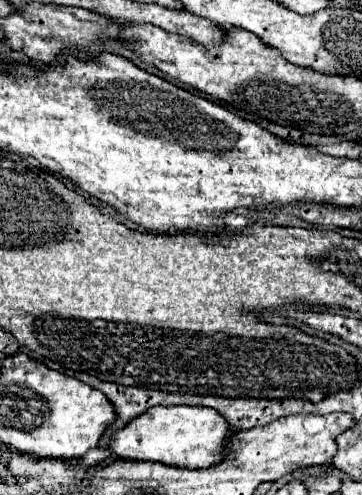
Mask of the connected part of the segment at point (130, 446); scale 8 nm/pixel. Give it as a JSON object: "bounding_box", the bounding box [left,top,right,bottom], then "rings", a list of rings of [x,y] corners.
{"bounding_box":[108,405,234,469],"rings":[[[158,405],[144,411],[140,417],[134,417],[128,425],[118,429],[108,449],[116,459],[134,459],[134,461],[156,461],[164,465],[202,469],[224,459],[226,439],[234,431],[228,427],[228,421],[210,407],[186,407],[186,405]]]}

